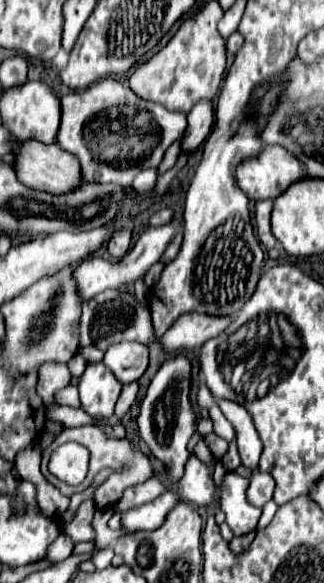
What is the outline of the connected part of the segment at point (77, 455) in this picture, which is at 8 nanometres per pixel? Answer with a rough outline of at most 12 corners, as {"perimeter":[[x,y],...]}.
{"perimeter":[[79,443],[53,451],[48,469],[67,485],[79,485],[89,451]]}

